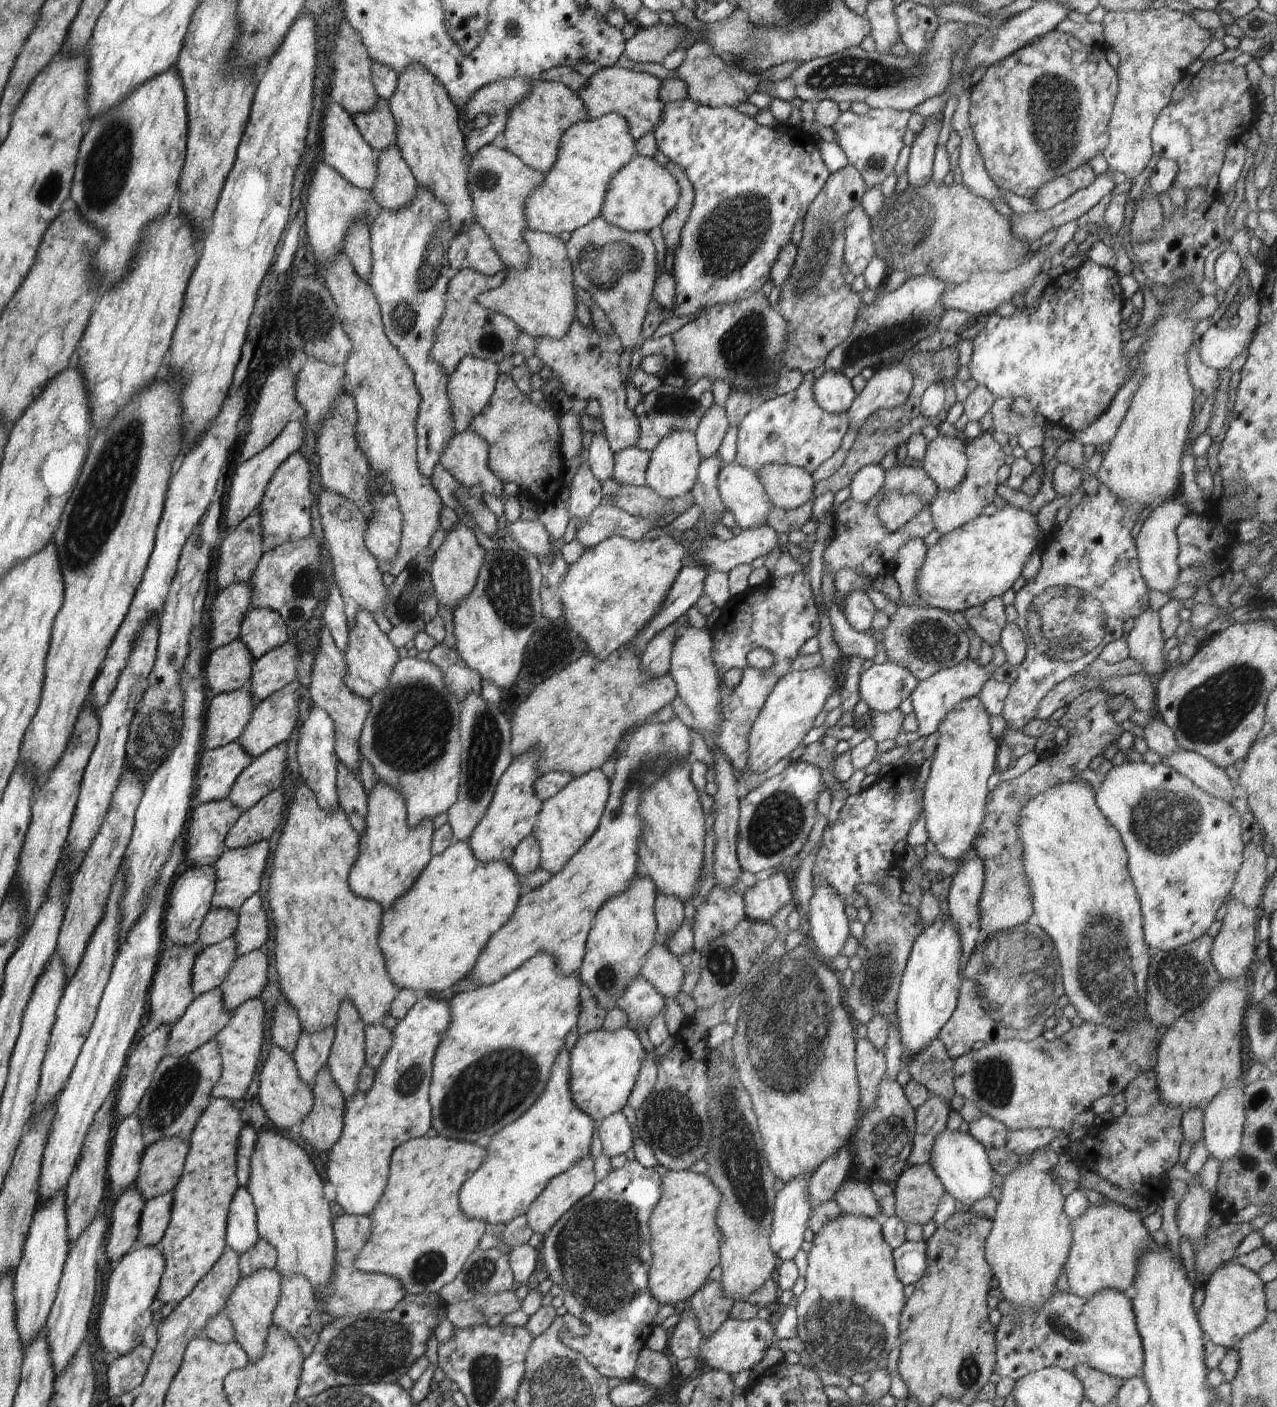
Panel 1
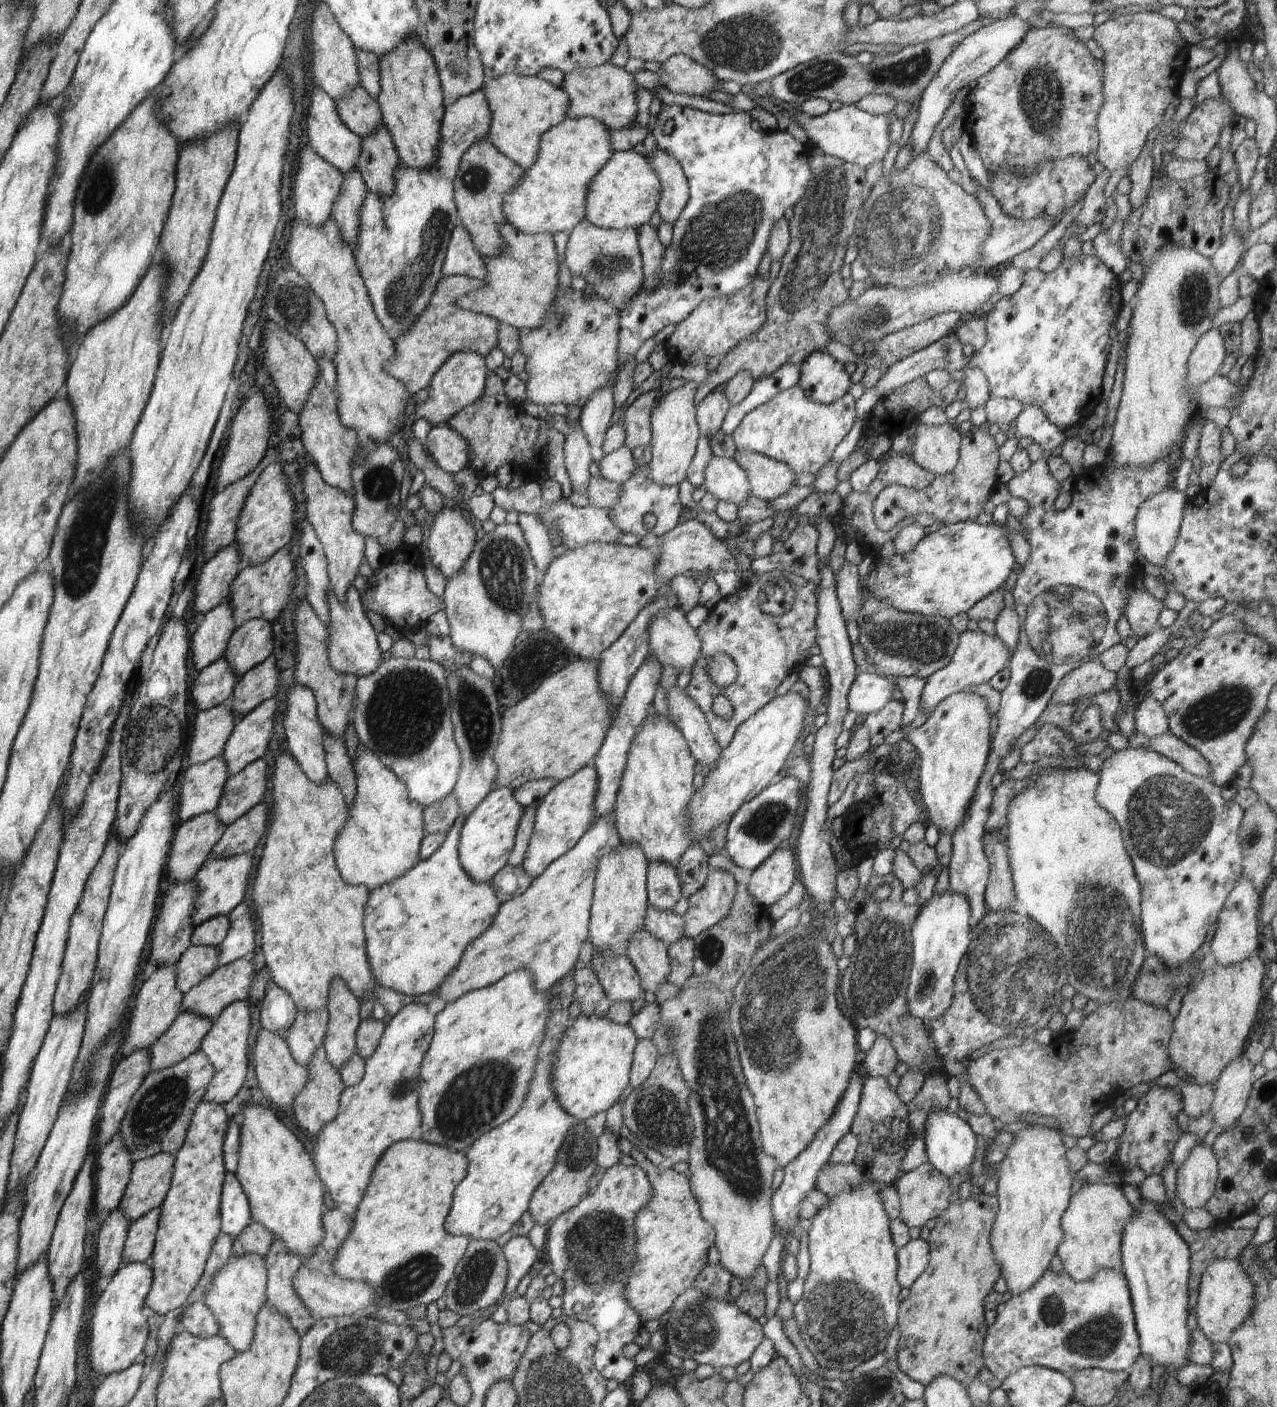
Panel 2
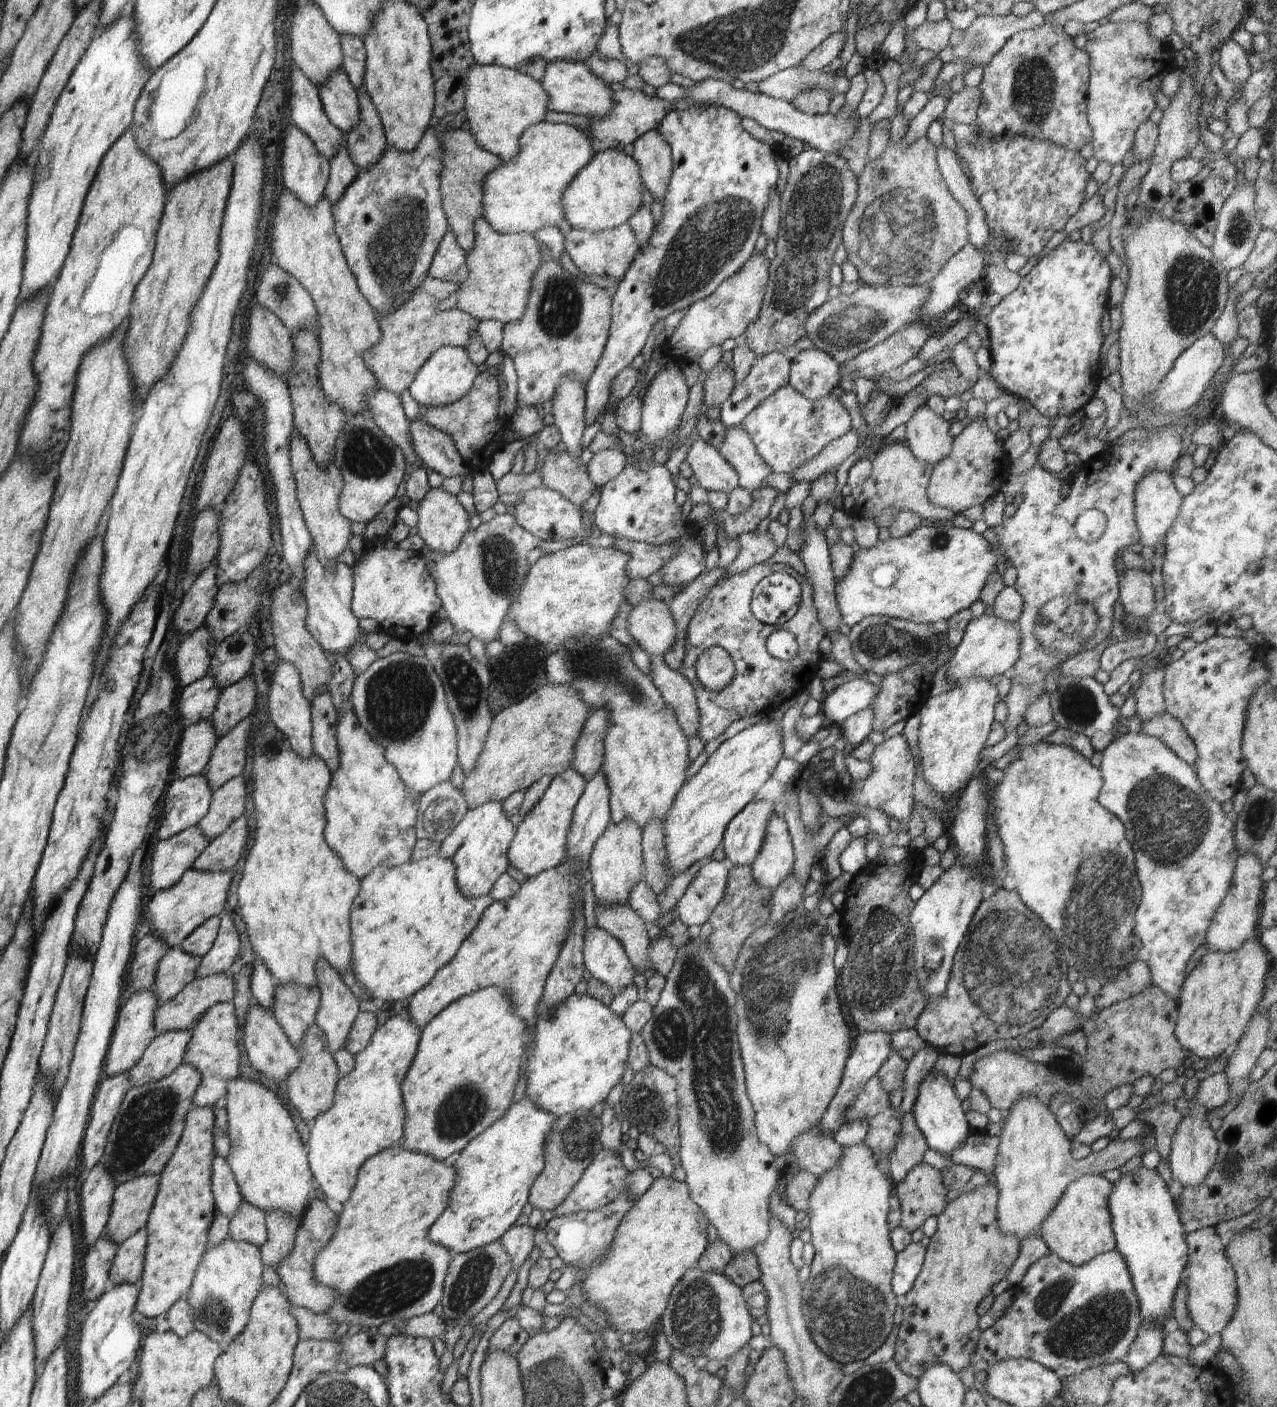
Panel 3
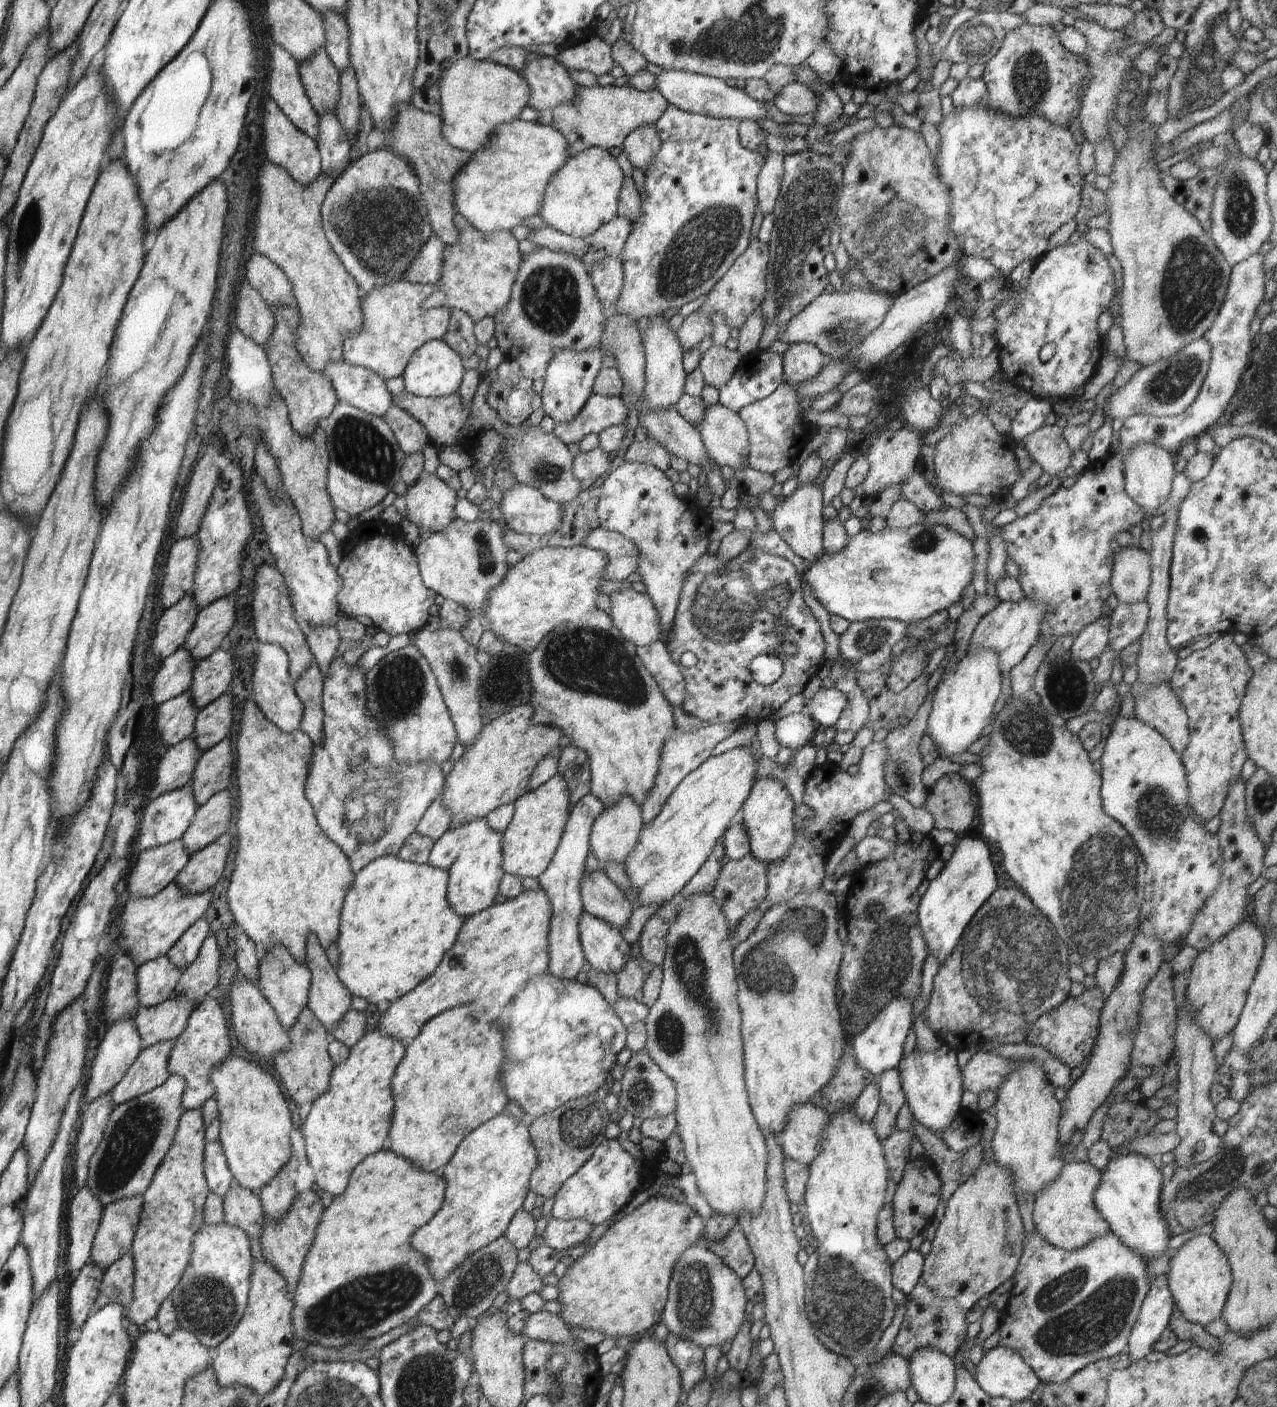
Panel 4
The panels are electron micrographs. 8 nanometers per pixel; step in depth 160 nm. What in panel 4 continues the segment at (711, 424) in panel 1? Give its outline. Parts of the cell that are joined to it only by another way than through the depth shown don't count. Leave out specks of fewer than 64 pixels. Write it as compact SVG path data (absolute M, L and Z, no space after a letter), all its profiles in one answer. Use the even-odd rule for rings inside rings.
M713 343L701 356L699 369L702 371L705 384L719 389L732 377L741 357L736 351L731 351L725 345Z

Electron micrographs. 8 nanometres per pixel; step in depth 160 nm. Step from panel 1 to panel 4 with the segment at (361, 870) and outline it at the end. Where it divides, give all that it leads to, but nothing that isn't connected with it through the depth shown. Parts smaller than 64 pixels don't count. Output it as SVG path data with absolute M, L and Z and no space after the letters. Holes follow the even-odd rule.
M334 655L323 678L322 708L323 741L313 746L304 794L313 806L320 828L344 851L352 872L356 874L374 859L397 856L404 841L415 832L431 802L441 796L445 776L441 766L434 761L404 764L396 760L385 728L369 713L364 672L357 664L350 667L343 656Z

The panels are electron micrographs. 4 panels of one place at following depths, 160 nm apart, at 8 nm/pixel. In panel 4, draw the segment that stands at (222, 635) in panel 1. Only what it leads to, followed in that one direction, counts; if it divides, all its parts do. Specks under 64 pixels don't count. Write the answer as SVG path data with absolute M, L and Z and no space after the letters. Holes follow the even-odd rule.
M184 648L168 655L152 680L152 702L159 707L164 701L188 691L196 665L197 662Z

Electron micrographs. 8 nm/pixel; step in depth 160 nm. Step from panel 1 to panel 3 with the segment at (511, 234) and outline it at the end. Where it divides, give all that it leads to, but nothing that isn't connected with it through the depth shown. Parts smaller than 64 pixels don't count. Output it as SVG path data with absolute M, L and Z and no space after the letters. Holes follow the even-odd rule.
M467 128L448 129L439 138L443 149L443 169L439 174L439 189L443 198L443 211L448 228L459 242L460 248L469 253L475 245L474 223L483 213L483 183L486 174L497 169L502 162L498 155L492 154L477 145Z

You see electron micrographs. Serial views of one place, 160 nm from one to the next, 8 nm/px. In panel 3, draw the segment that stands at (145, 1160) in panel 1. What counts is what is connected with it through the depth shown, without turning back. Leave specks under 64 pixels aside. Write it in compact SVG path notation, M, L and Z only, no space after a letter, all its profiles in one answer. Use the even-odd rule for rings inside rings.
M142 1175L118 1184L113 1192L110 1218L104 1238L117 1245L128 1240L147 1223L159 1185L159 1175Z

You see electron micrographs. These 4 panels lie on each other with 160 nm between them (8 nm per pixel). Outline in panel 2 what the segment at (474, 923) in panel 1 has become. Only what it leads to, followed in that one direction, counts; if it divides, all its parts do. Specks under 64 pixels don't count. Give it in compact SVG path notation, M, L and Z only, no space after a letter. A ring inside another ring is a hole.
M458 815L442 846L430 858L418 861L407 873L369 891L364 920L365 953L378 985L404 996L429 996L460 962L468 943L475 941L496 916L501 902L491 882L474 882L460 864L458 843L464 821L465 816Z

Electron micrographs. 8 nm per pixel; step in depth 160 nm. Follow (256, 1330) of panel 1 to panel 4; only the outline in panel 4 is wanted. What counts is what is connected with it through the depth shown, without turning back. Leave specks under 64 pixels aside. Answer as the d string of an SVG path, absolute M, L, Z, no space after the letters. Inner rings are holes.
M224 1221L221 1225L206 1225L193 1236L192 1252L187 1269L182 1273L181 1281L169 1294L174 1305L178 1327L192 1332L196 1338L208 1348L216 1348L238 1326L245 1313L249 1290L250 1275L254 1258L250 1253L249 1236L237 1226Z

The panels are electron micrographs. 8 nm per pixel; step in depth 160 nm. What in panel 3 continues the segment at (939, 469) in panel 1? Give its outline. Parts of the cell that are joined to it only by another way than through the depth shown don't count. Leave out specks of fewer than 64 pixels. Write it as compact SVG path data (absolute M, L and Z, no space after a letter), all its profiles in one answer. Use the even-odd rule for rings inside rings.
M928 405L918 407L906 422L904 442L921 461L934 466L951 451L953 438L948 434L951 419L940 416Z

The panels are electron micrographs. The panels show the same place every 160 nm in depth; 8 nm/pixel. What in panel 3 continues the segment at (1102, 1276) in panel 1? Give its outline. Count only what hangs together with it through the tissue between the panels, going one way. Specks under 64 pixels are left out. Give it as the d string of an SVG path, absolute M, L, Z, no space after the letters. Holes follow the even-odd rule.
M1095 1172L1092 1175L1082 1175L1067 1186L1051 1213L1041 1222L1040 1236L1042 1236L1042 1240L1050 1251L1071 1265L1080 1266L1096 1258L1099 1254L1117 1248L1115 1234L1111 1225L1112 1217L1107 1205L1107 1198L1112 1192L1112 1187L1112 1182L1103 1175L1097 1175Z

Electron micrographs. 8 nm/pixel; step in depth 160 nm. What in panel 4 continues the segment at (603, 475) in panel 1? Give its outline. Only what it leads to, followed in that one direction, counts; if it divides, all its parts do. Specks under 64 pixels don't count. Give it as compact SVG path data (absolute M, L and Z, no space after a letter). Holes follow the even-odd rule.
M670 104L657 118L654 125L661 140L660 150L644 172L640 214L631 223L631 233L620 256L624 278L617 309L636 324L641 316L650 318L668 308L680 309L709 293L748 248L752 219L759 201L757 176L764 155L740 145L739 123L736 119L689 113Z

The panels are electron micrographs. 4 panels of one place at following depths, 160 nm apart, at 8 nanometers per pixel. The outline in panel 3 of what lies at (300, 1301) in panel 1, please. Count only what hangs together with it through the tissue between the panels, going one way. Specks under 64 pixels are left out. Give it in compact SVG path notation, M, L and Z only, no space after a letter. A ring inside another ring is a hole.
M273 1210L265 1214L267 1241L259 1248L263 1264L275 1266L294 1248L299 1221L288 1213Z

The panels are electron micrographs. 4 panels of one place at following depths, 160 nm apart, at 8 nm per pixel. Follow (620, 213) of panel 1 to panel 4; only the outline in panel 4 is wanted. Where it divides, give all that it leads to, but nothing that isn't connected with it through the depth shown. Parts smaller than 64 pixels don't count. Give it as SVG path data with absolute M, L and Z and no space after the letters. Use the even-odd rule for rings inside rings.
M587 148L577 155L568 157L548 181L539 216L554 230L562 231L574 238L586 238L618 215L619 192L623 180L623 170L608 149Z

